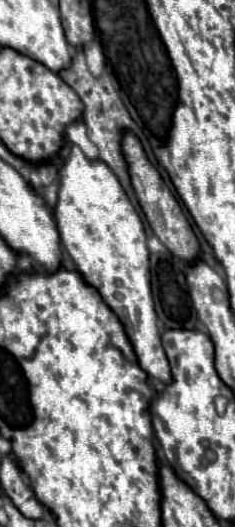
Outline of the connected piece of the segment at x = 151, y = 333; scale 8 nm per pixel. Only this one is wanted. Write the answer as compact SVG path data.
M71 144L69 156L59 170L59 192L53 208L57 230L67 256L83 274L85 282L95 286L107 306L123 324L137 364L163 384L171 382L169 362L161 346L155 304L151 296L149 250L139 214L129 202L117 176L101 160L89 160L79 146Z

